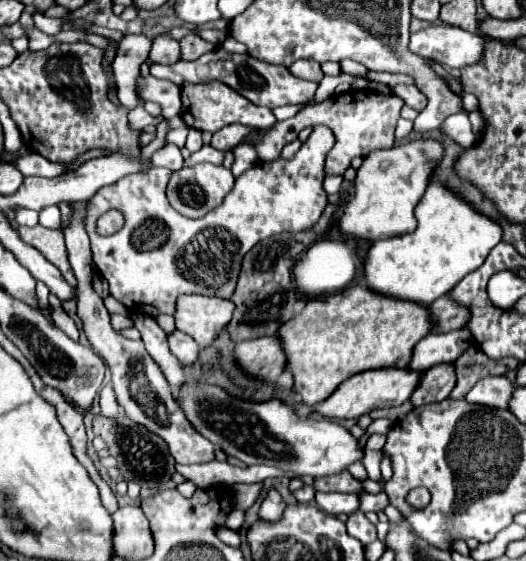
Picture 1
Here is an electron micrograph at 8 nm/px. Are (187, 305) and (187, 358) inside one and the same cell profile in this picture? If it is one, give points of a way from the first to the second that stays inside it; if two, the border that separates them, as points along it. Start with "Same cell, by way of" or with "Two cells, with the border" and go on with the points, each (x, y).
Two cells, with the border (177, 329), (180, 332), (184, 332), (184, 334), (189, 334), (192, 338), (194, 338), (194, 340), (196, 340), (196, 342), (202, 348)

